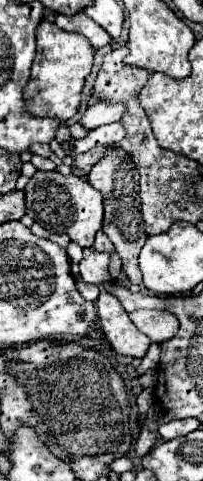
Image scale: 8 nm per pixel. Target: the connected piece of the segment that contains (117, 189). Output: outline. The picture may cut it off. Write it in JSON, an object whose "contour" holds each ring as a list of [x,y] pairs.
{"contour":[[[113,149],[111,153],[107,153],[107,157],[103,157],[87,175],[87,181],[103,193],[103,203],[105,203],[105,219],[103,219],[103,233],[111,239],[111,243],[115,245],[117,255],[123,261],[123,271],[125,277],[135,283],[141,285],[141,271],[137,265],[137,257],[141,247],[145,245],[147,233],[145,233],[145,225],[141,219],[141,209],[139,209],[139,173],[137,169],[131,165],[131,157],[127,157],[125,153],[119,153],[119,149]]]}

